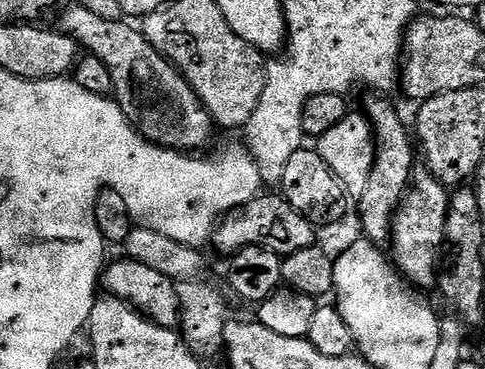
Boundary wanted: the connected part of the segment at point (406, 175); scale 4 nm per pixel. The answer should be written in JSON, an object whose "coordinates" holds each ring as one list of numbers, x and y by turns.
{"coordinates":[[371,95,367,101,367,109,365,108,365,116,371,123,371,132,375,139,375,162,371,168,369,183,365,183,365,191,357,198,357,214,363,228,363,237,374,243,386,242,390,238,395,213,408,193,413,170,417,165,417,149,413,144,408,122,406,125,399,118,398,111,387,100,383,95]]}

